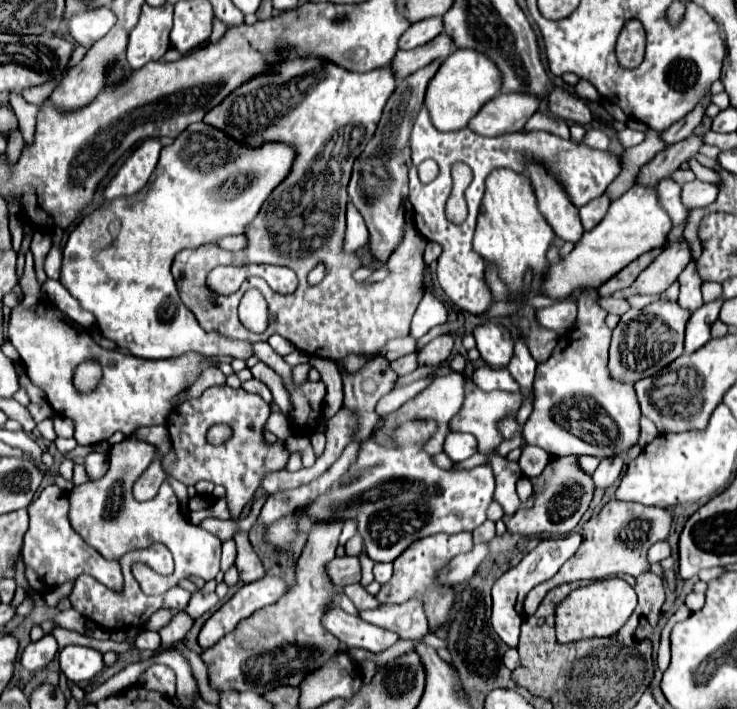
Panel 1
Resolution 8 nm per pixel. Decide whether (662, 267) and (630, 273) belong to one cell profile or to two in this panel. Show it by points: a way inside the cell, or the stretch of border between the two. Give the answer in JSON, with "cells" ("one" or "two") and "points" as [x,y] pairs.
{"cells":"two","points":[[620,291],[630,287],[636,280],[636,277],[654,259],[657,259],[662,254],[663,248]]}

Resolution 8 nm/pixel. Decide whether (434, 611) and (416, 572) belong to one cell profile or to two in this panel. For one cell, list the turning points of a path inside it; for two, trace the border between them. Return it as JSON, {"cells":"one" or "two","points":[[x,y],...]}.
{"cells":"one","points":[[429,593]]}

